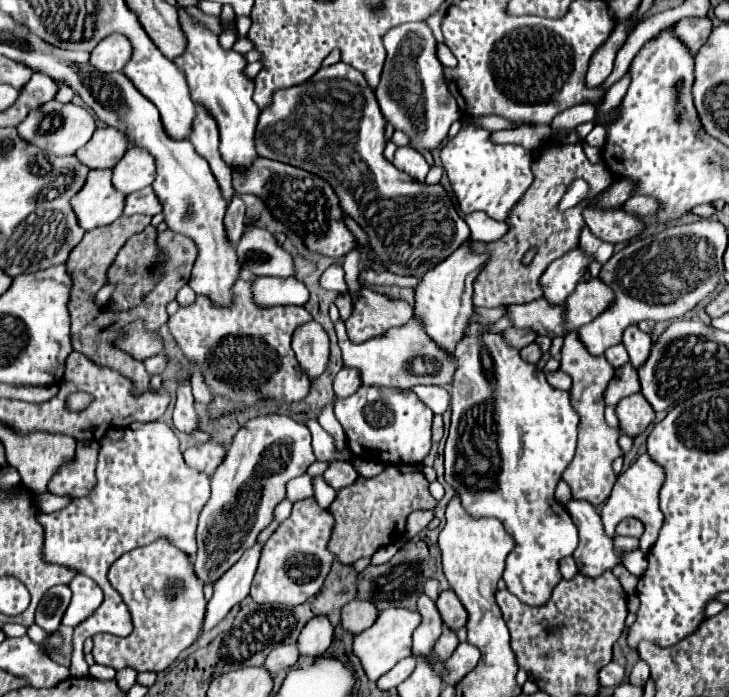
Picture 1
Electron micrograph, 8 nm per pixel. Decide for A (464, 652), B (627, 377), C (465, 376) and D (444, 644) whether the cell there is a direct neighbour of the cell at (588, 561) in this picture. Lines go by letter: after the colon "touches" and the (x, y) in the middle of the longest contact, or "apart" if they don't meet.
A: apart
B: apart
C: touches (576, 529)
D: apart

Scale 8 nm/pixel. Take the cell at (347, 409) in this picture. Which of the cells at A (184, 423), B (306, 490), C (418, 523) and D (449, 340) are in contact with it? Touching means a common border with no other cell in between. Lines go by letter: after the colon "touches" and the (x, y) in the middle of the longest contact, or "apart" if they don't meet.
A: apart
B: apart
C: apart
D: apart

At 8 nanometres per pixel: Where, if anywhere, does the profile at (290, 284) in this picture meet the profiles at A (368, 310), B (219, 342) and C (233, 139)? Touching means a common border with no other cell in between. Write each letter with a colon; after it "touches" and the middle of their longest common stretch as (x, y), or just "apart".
A: apart
B: touches (270, 305)
C: apart

